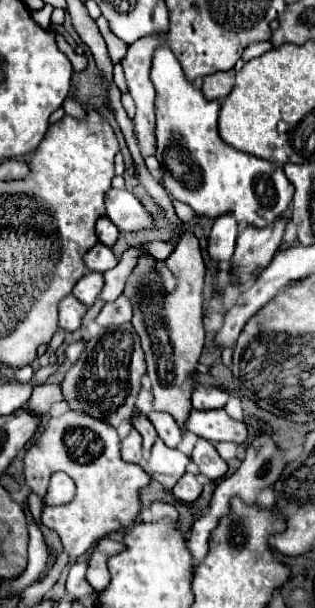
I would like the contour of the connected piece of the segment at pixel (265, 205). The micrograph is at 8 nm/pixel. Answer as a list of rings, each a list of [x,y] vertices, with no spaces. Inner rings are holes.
[[[159,47],[153,55],[153,67],[151,67],[151,81],[157,89],[157,161],[161,163],[163,171],[163,187],[167,193],[187,203],[197,215],[217,219],[221,215],[227,215],[233,211],[239,225],[253,225],[253,227],[269,227],[277,219],[285,215],[289,209],[289,203],[293,199],[293,183],[285,177],[283,169],[277,167],[271,161],[253,157],[249,153],[241,153],[229,145],[225,145],[217,133],[217,115],[219,115],[219,101],[207,101],[201,91],[197,91],[183,75],[181,65],[177,57],[167,49]]]

